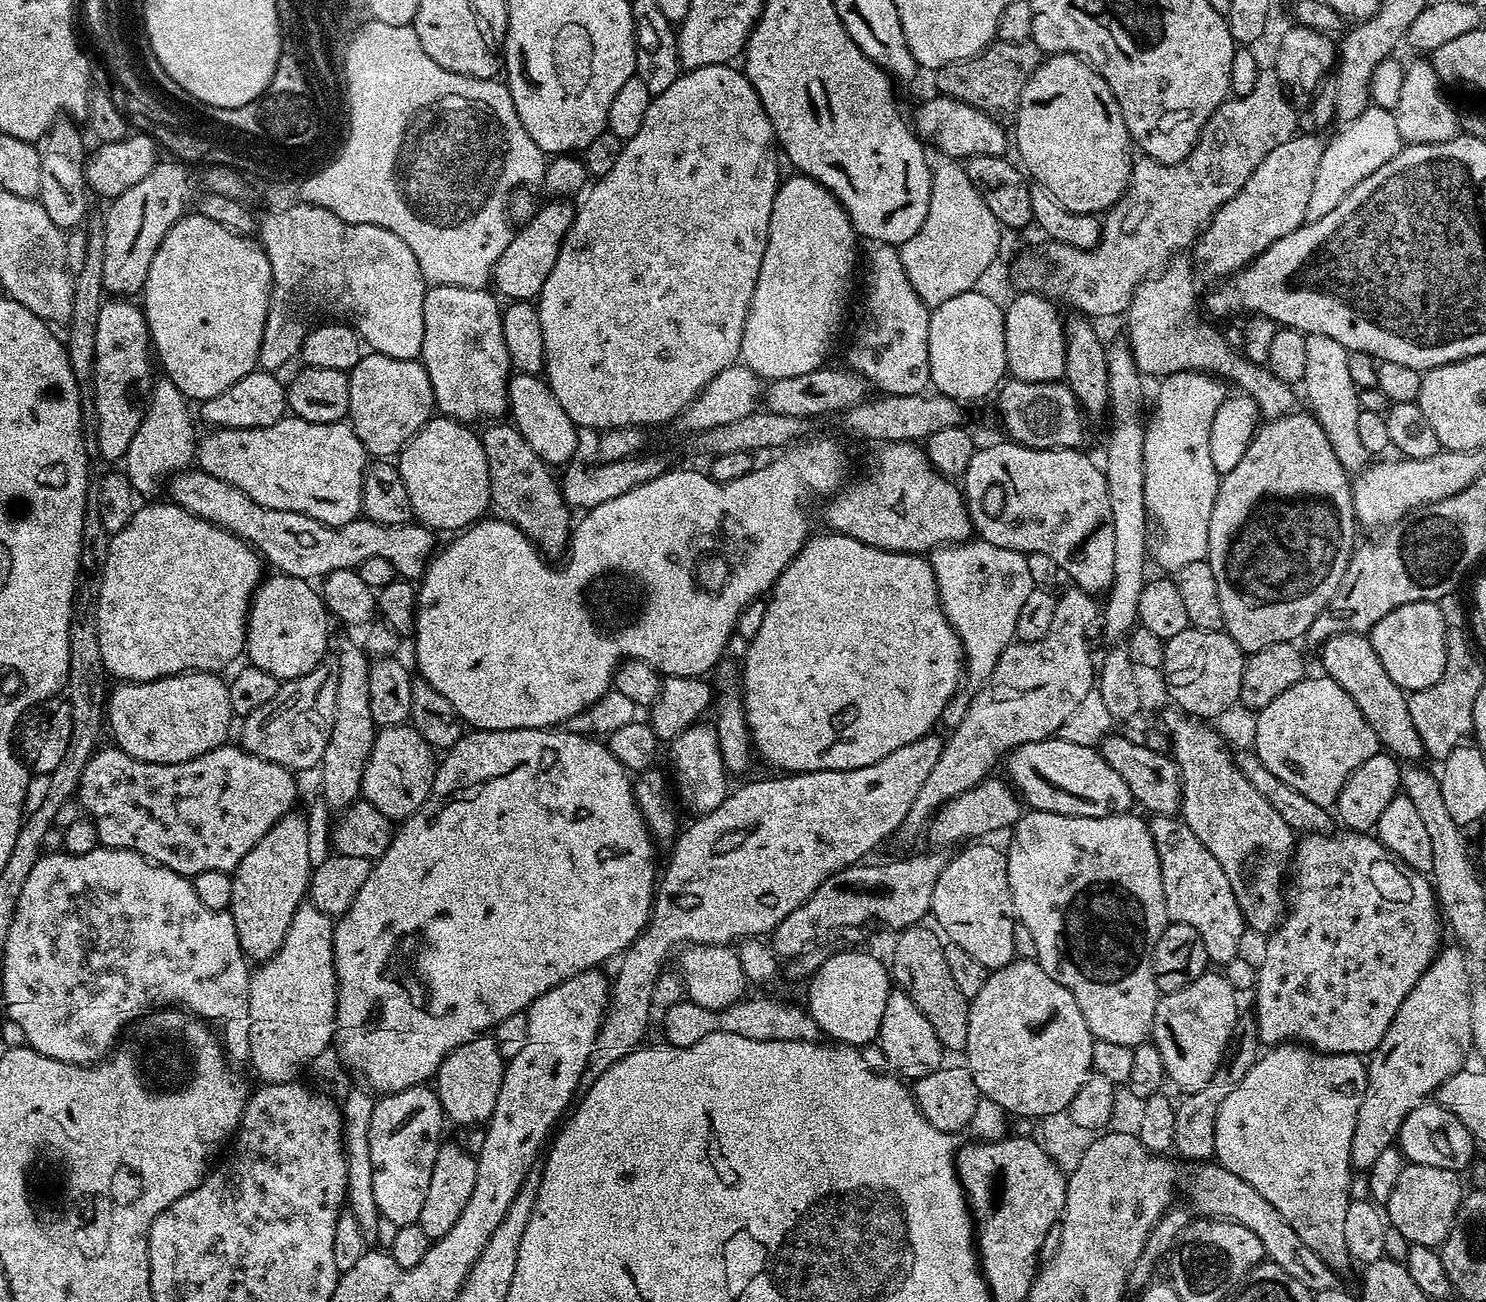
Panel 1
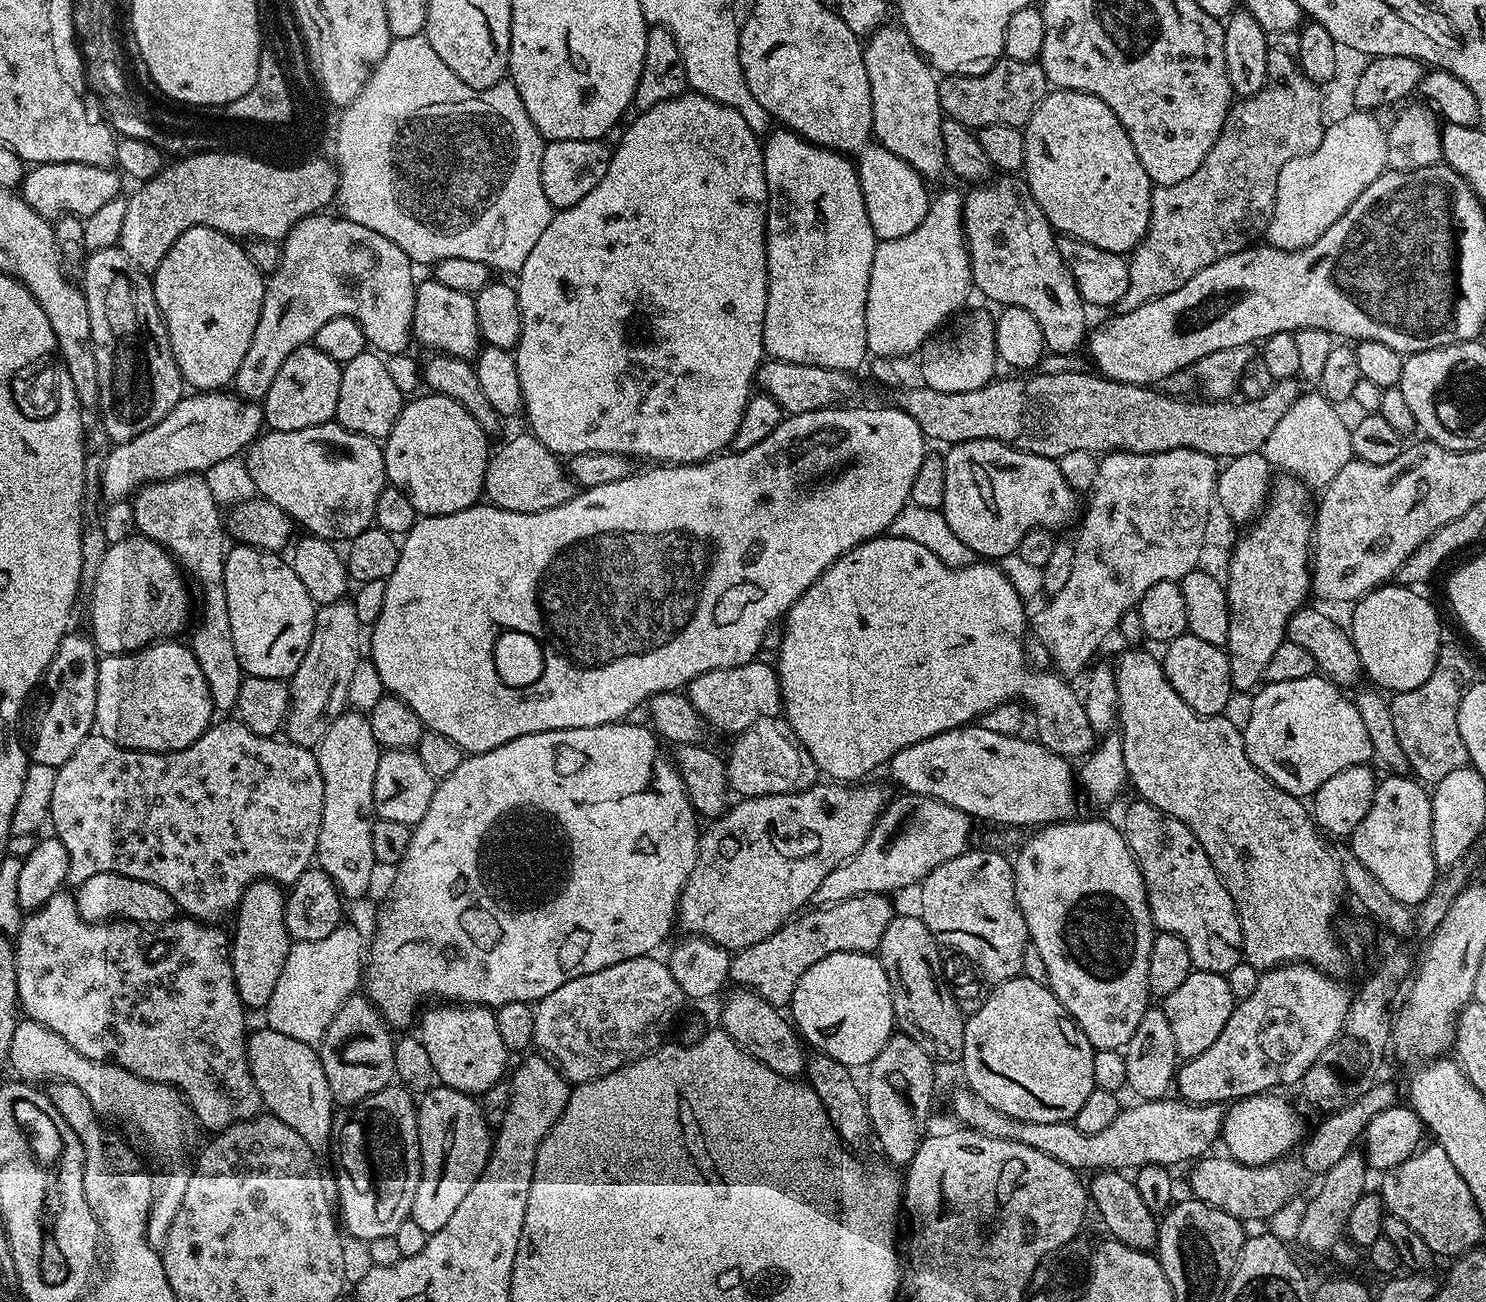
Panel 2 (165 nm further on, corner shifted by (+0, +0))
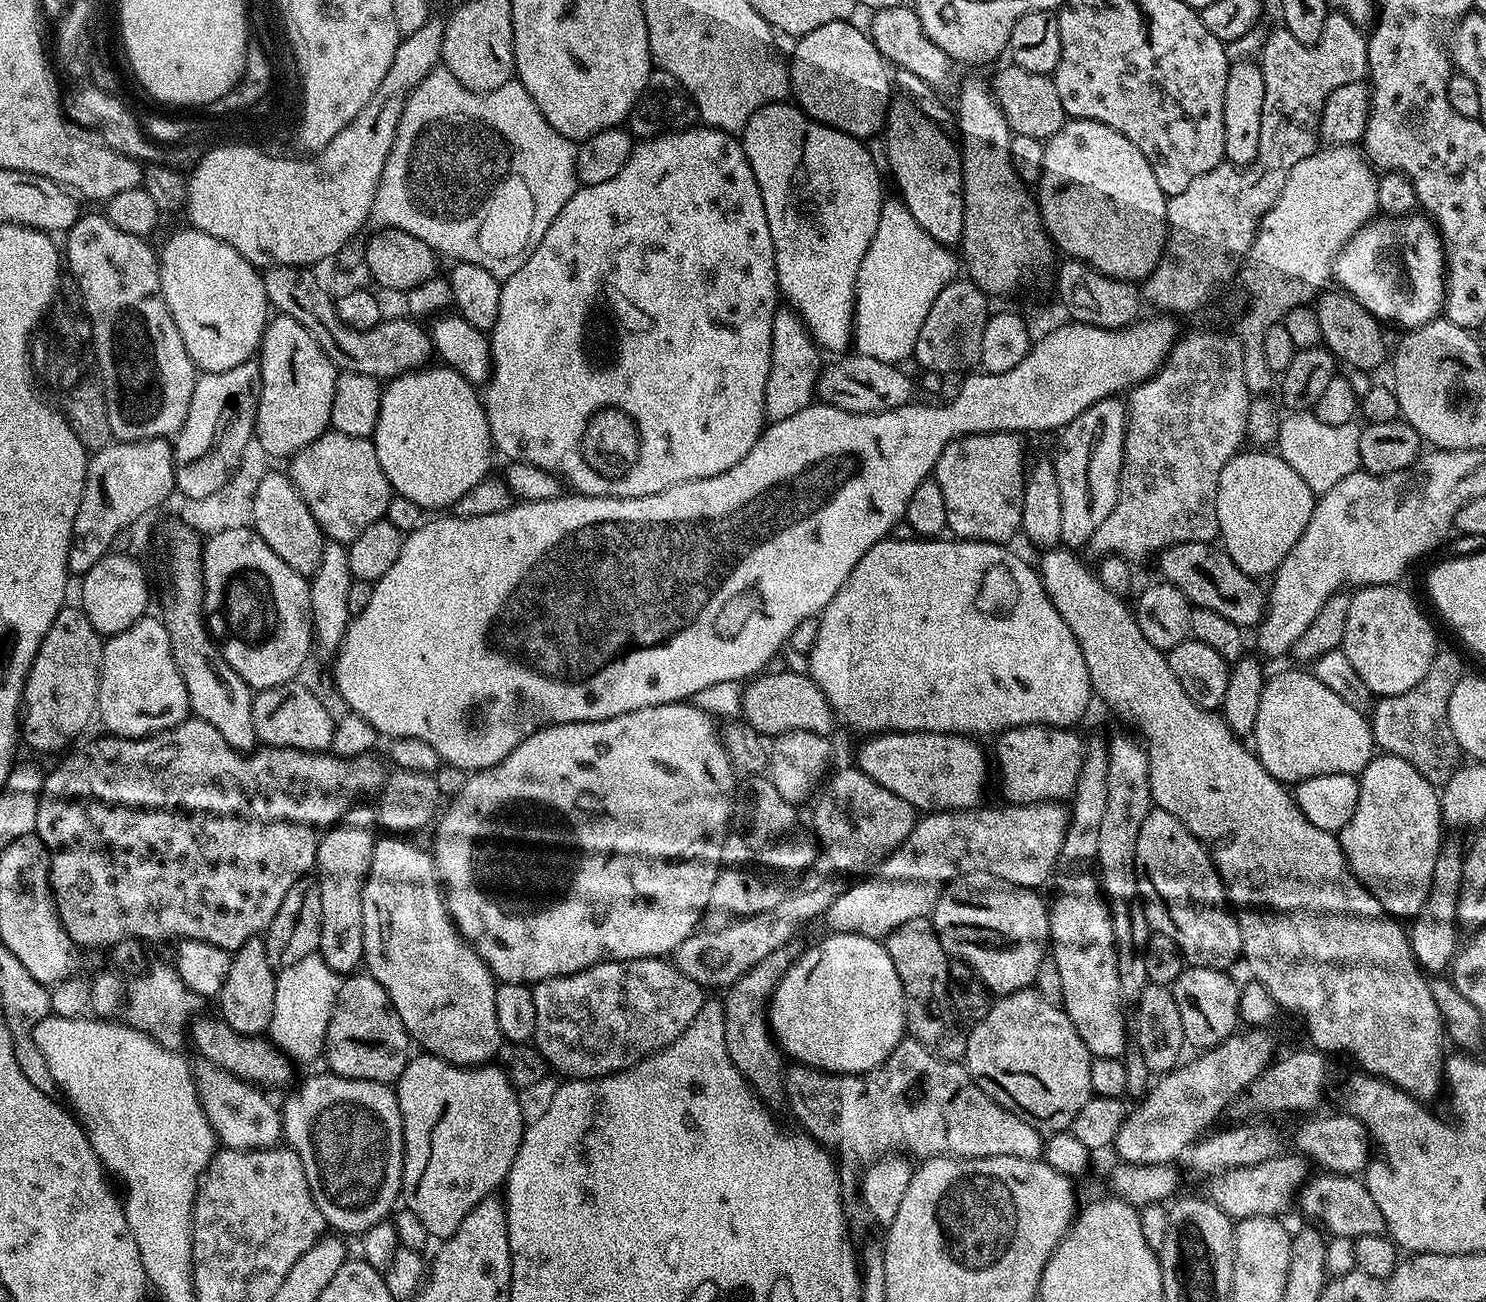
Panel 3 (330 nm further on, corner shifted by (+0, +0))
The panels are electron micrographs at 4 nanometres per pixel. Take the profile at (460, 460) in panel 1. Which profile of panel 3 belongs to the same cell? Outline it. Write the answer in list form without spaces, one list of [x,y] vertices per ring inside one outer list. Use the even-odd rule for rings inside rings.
[[[432,367],[403,372],[383,385],[374,443],[378,462],[382,462],[382,470],[395,495],[410,498],[410,502],[418,502],[418,506],[426,510],[448,510],[466,494],[466,490],[474,490],[474,486],[491,473],[488,471],[492,468],[494,445],[481,393],[453,368]]]

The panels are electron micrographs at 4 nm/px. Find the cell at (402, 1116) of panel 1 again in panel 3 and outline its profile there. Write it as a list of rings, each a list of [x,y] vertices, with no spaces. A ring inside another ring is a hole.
[[[331,1070],[323,1071],[317,1076],[306,1077],[300,1085],[297,1083],[291,1089],[293,1092],[285,1098],[282,1103],[282,1136],[287,1147],[292,1148],[294,1154],[298,1154],[302,1160],[302,1170],[306,1170],[310,1194],[318,1210],[322,1210],[325,1225],[340,1234],[362,1234],[370,1230],[370,1226],[385,1223],[393,1215],[402,1196],[402,1110],[398,1106],[396,1090],[392,1084],[346,1078]]]

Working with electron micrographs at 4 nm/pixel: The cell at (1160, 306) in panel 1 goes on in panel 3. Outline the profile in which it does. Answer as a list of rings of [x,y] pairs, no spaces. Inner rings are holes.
[[[1292,410],[1280,421],[1280,439],[1278,441],[1278,453],[1302,476],[1303,481],[1315,494],[1323,494],[1330,491],[1346,474],[1354,474],[1360,468],[1360,455],[1358,454],[1358,438],[1360,428],[1355,423],[1342,426],[1330,426],[1320,422],[1311,411]]]

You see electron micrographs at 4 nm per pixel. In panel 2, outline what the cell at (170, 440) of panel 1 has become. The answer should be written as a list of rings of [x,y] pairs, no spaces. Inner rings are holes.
[[[200,474],[175,476],[169,480],[153,480],[135,493],[132,500],[136,532],[147,540],[158,542],[171,552],[176,563],[200,587],[200,621],[191,629],[190,647],[210,690],[213,709],[228,714],[238,702],[238,686],[242,669],[238,650],[234,650],[234,634],[230,634],[230,614],[226,610],[224,589],[224,558],[226,555],[226,524],[218,504]]]

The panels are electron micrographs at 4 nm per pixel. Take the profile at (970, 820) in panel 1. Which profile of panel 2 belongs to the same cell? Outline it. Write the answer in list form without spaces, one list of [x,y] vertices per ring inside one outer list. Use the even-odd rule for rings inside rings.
[[[900,794],[876,819],[876,825],[870,830],[866,842],[862,842],[862,850],[858,850],[858,854],[826,874],[822,886],[818,886],[818,890],[812,895],[811,903],[816,906],[837,904],[855,896],[865,896],[867,892],[893,894],[899,888],[919,885],[935,868],[942,866],[942,862],[950,862],[950,858],[958,858],[963,852],[969,851],[968,839],[972,836],[972,824],[974,825],[973,817],[954,806],[946,806],[946,802],[932,796]]]

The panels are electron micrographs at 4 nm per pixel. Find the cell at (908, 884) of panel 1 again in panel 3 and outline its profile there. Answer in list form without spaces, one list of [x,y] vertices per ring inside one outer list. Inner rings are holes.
[[[790,943],[782,950],[774,950],[758,962],[742,978],[738,978],[723,993],[724,1033],[726,1034],[726,1050],[730,1054],[730,1062],[738,1066],[742,1078],[755,1095],[764,1101],[769,1109],[776,1110],[779,1104],[785,1103],[784,1073],[785,1065],[780,1065],[782,1053],[772,1029],[768,1027],[768,1001],[772,999],[778,982],[786,974],[788,967],[796,960],[798,948]]]

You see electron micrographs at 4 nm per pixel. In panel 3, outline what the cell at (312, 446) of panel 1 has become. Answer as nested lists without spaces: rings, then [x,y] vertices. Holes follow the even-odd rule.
[[[329,430],[291,457],[289,464],[286,474],[329,541],[347,546],[370,522],[387,517],[394,493],[371,439]]]

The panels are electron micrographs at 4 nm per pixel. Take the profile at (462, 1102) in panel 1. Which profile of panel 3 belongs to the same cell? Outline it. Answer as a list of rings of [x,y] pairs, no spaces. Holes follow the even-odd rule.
[[[388,834],[377,839],[374,846],[374,858],[370,862],[370,870],[366,882],[362,886],[362,930],[364,931],[364,963],[367,975],[374,977],[386,990],[394,1010],[398,1010],[398,1018],[402,1018],[402,1026],[406,1026],[409,1037],[421,1044],[423,1051],[430,1056],[437,1056],[451,1064],[461,1066],[479,1066],[489,1063],[493,1059],[492,1055],[499,1050],[502,1045],[502,1037],[498,1030],[498,1014],[494,1014],[494,994],[496,993],[497,981],[492,975],[492,971],[482,962],[482,958],[477,954],[475,948],[461,936],[456,929],[452,915],[448,912],[448,903],[444,900],[444,890],[440,882],[440,876],[436,872],[436,861],[431,851],[417,846],[411,839],[397,838]]]

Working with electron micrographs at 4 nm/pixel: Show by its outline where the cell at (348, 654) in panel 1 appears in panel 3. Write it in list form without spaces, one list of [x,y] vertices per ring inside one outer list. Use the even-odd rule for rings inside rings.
[[[357,803],[341,818],[340,823],[329,828],[318,846],[314,869],[322,890],[322,934],[318,955],[324,959],[326,966],[330,966],[330,970],[341,974],[355,973],[364,963],[362,886],[368,877],[378,839],[377,809],[367,808],[364,804],[367,803]]]

